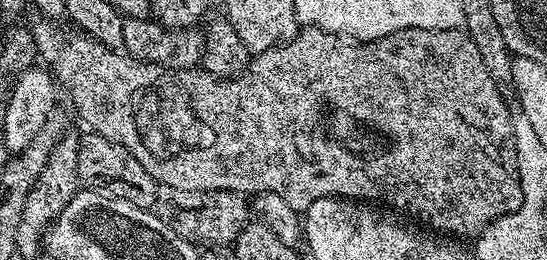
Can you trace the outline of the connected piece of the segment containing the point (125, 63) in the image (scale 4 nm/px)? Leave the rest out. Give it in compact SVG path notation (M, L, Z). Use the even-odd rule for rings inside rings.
M38 19L35 25L29 26L32 39L38 48L39 58L43 62L46 60L45 68L60 86L61 92L63 89L70 96L79 119L87 125L85 128L89 132L99 133L104 139L112 139L112 143L120 143L120 147L132 151L140 167L144 167L144 171L148 171L148 175L152 175L152 179L159 185L180 187L180 191L231 189L233 193L243 195L275 193L280 195L280 199L284 199L284 203L288 203L288 207L299 211L305 211L313 201L325 197L344 197L357 199L363 203L381 203L439 234L453 235L455 238L471 237L471 239L481 235L496 219L522 206L522 184L518 174L512 109L506 106L506 101L502 98L503 90L492 79L492 75L488 75L488 67L484 67L484 59L480 59L476 43L472 43L472 39L463 30L429 27L405 29L389 33L375 41L355 43L339 37L336 33L325 33L323 29L306 27L283 45L253 54L249 67L239 77L219 79L201 67L169 69L156 63L141 61L125 51L101 45L95 37L88 36L77 27L61 29L58 25L61 24Z

